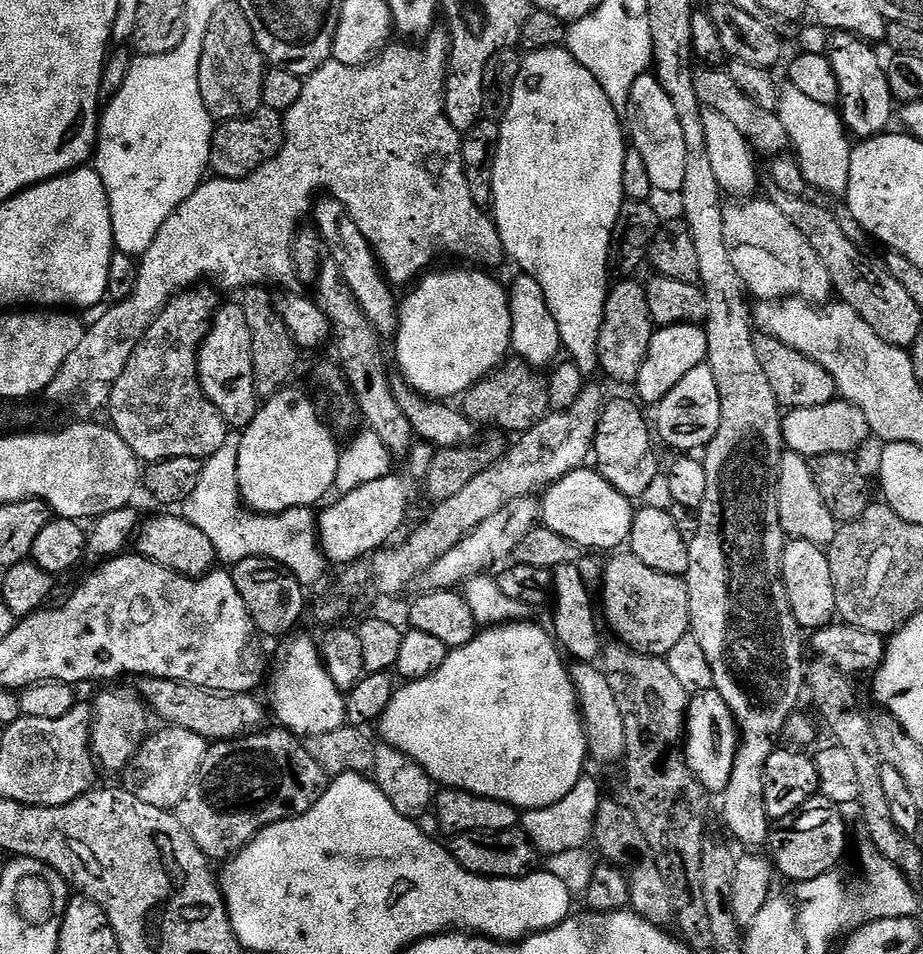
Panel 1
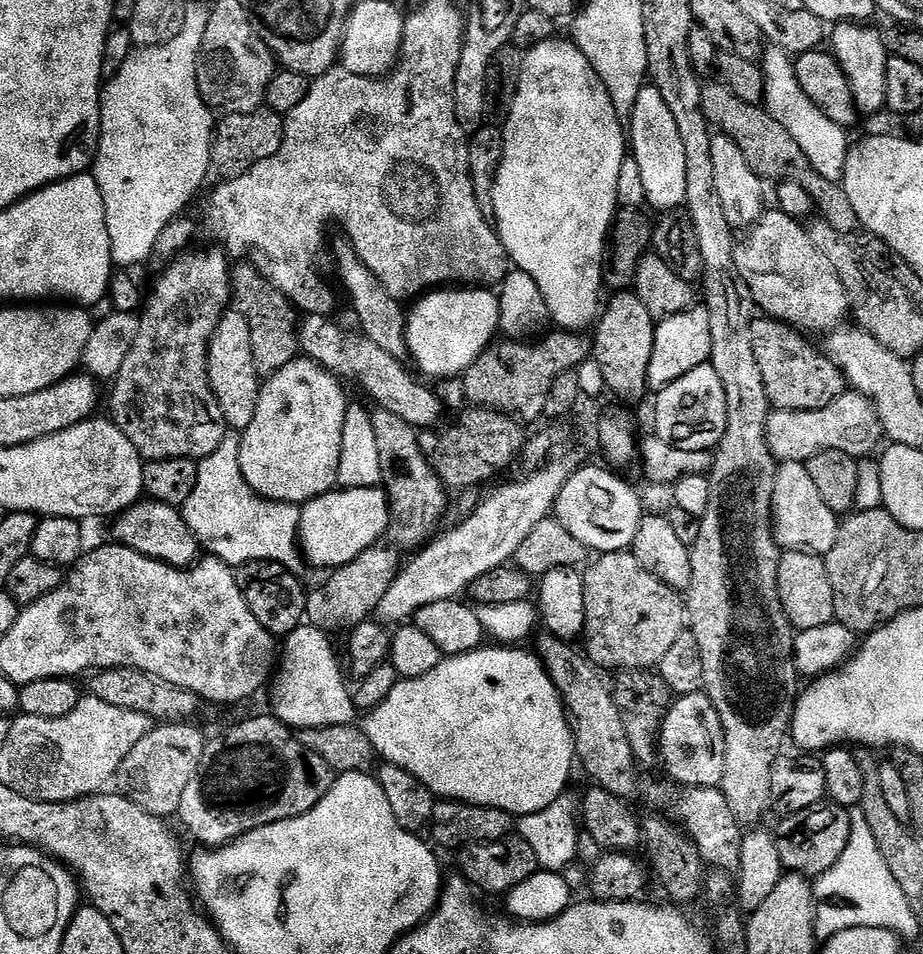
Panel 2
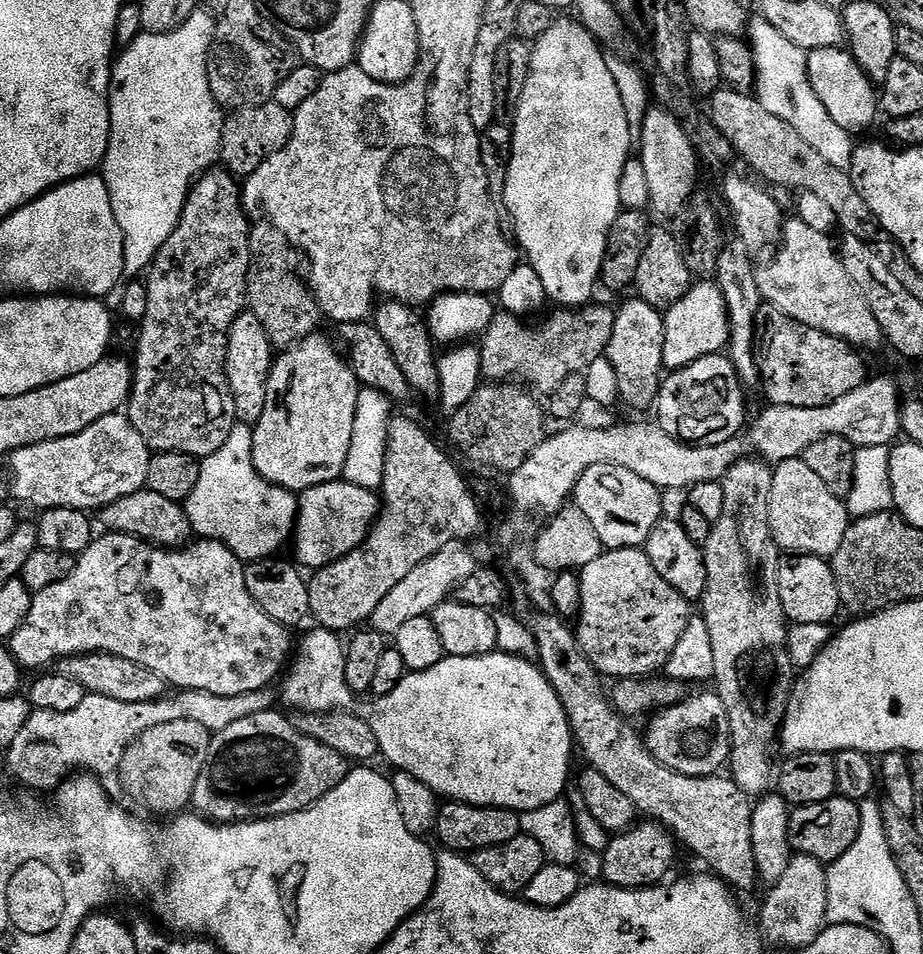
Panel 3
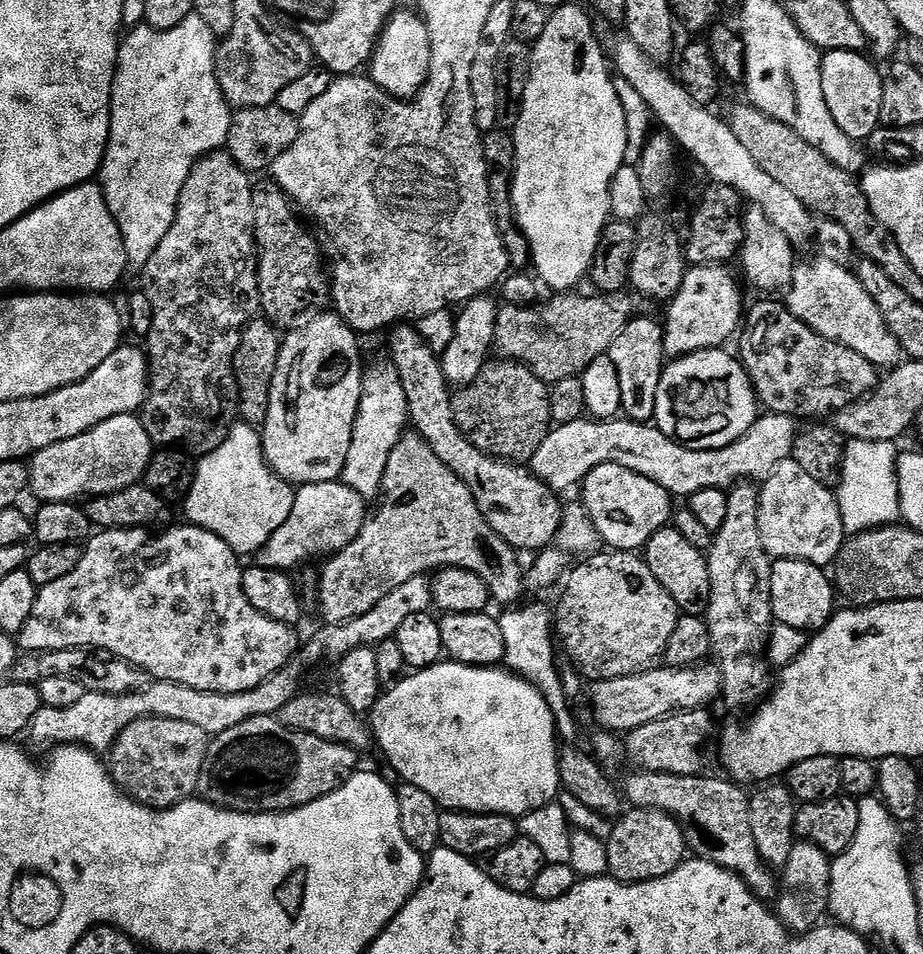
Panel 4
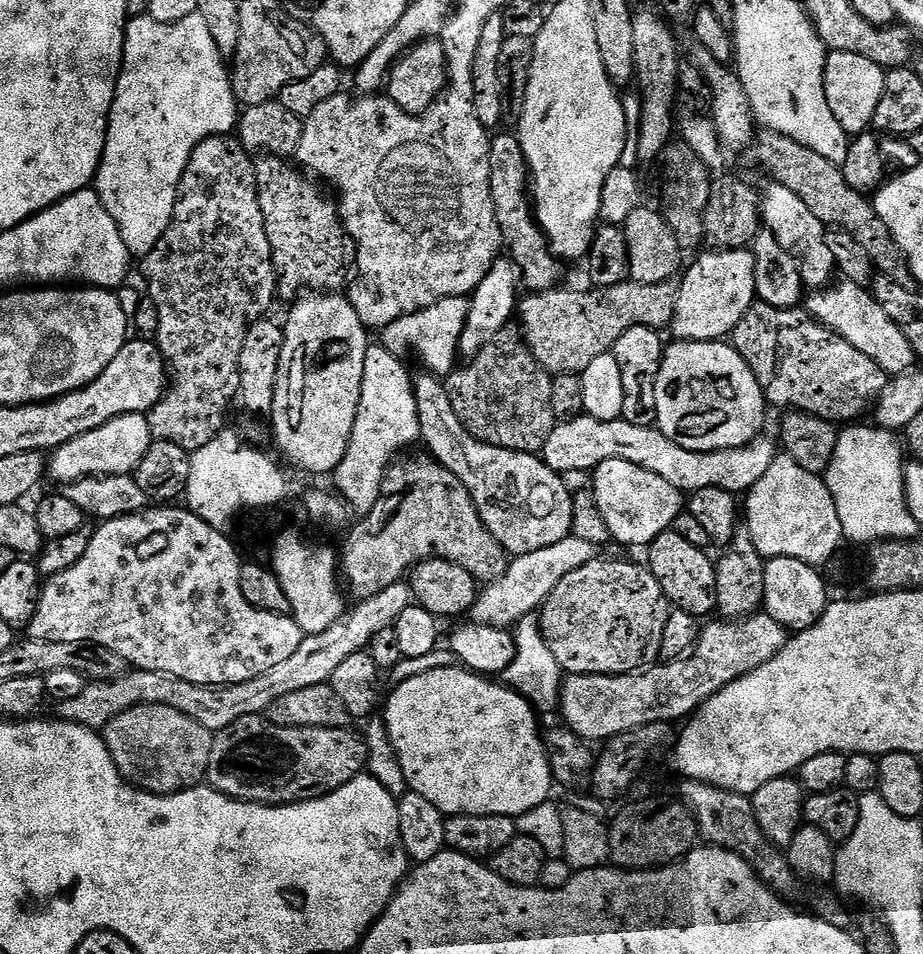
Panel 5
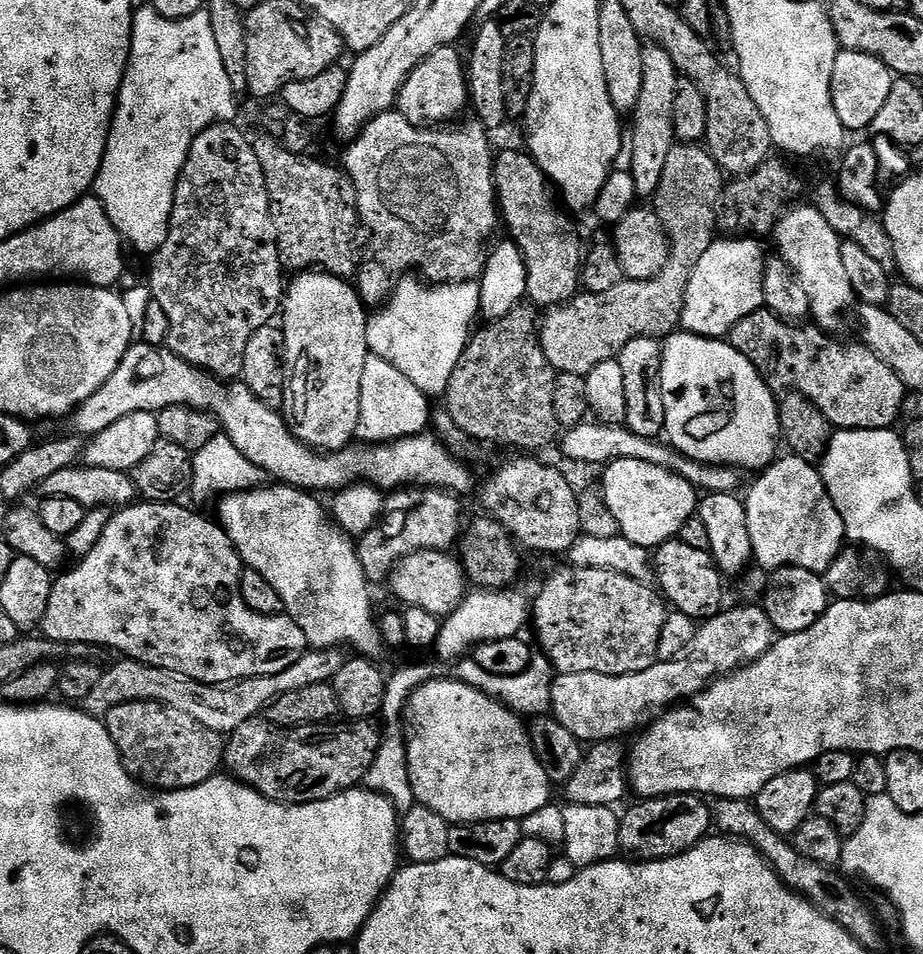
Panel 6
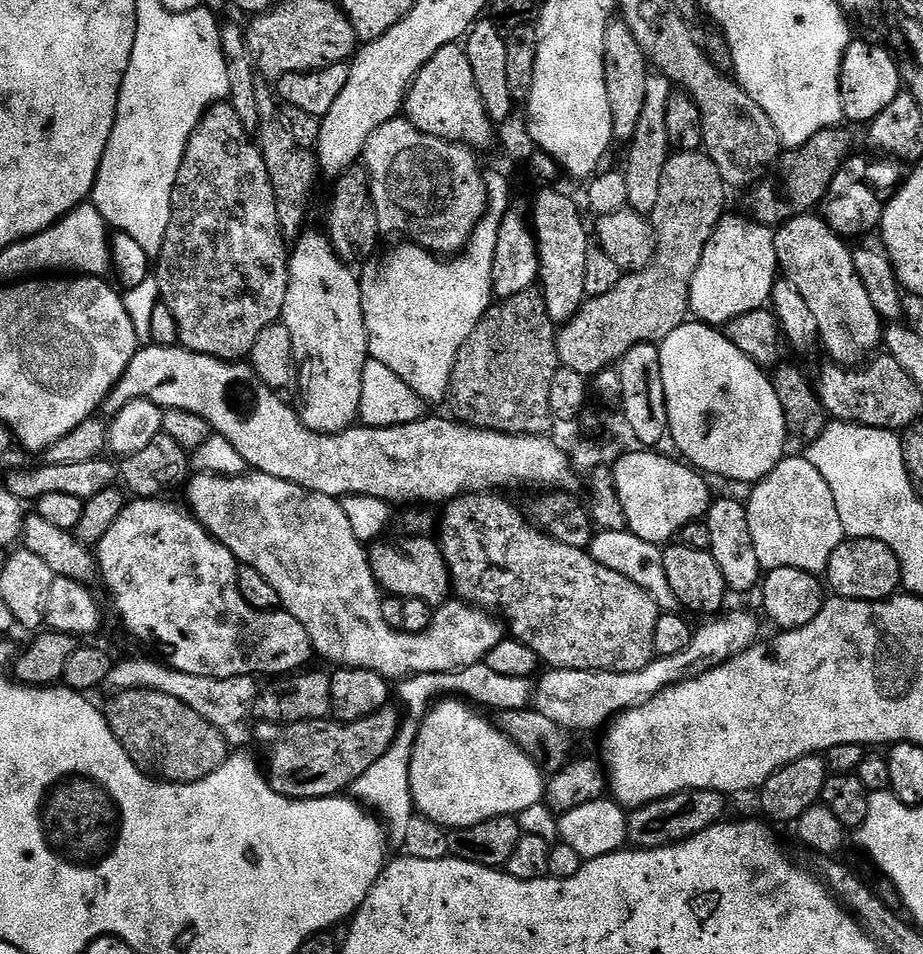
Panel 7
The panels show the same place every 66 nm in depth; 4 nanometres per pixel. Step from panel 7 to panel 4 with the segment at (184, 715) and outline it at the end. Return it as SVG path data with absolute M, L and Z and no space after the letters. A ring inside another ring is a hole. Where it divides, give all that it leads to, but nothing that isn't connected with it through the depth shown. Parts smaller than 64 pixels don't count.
M147 716L141 720L130 722L116 740L112 741L110 771L112 781L120 787L120 791L133 800L139 800L147 808L172 808L183 800L189 799L196 792L202 774L202 762L206 762L209 735L206 730L193 726L190 722L178 722L178 718L160 718Z

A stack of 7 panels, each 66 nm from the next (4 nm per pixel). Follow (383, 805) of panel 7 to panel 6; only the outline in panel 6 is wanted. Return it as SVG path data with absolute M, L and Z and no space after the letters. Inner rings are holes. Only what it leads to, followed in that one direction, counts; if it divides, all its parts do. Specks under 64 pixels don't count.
M543 654L533 655L530 666L522 670L522 674L486 674L482 666L474 658L461 658L447 662L435 662L436 664L408 664L405 668L397 670L393 676L387 677L384 686L384 707L382 716L392 720L388 725L383 725L380 749L376 760L368 768L366 784L371 791L381 792L386 796L397 813L403 814L414 803L412 787L410 786L410 774L408 773L408 745L406 743L406 728L400 719L404 715L404 705L412 697L412 691L420 688L431 680L457 680L468 686L474 686L485 692L490 698L502 702L512 712L521 718L535 718L547 716L552 710L552 684L557 673Z

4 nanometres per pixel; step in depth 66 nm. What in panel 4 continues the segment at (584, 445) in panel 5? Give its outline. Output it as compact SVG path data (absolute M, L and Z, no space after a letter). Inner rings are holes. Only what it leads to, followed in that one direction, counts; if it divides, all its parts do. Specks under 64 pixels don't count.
M757 415L755 422L730 446L718 450L694 450L676 440L666 438L651 423L637 424L627 418L597 420L581 418L569 424L557 424L538 446L530 467L536 477L552 487L557 494L581 483L585 476L603 464L626 466L662 486L673 497L687 498L698 490L731 489L737 482L762 482L778 462L789 459L796 440L798 420L794 416Z

